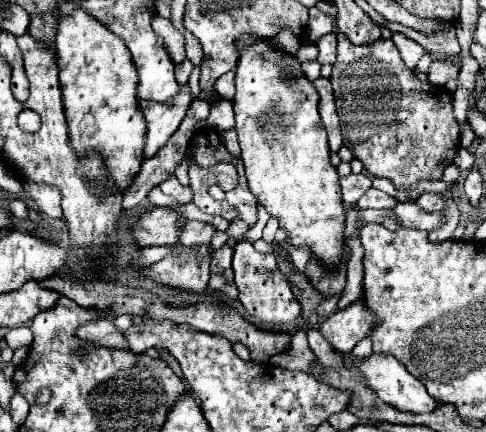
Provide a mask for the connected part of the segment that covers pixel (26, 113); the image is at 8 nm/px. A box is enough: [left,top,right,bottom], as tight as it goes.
[18,110,40,132]

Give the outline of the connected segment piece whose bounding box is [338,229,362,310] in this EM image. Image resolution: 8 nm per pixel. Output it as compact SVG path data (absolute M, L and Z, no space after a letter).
M360 229L348 238L350 244L350 258L348 258L348 282L342 292L342 298L338 302L338 308L346 308L362 298L362 244L360 244Z

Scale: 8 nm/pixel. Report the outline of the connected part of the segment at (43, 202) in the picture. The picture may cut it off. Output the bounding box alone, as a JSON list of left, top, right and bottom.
[30,186,62,218]

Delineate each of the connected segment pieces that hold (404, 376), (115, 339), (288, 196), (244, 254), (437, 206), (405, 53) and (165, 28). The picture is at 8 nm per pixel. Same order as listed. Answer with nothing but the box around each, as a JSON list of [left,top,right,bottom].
[[346,354,440,414],[76,320,126,348],[234,36,344,266],[232,242,302,328],[416,194,444,212],[391,32,426,70],[152,16,186,64]]

